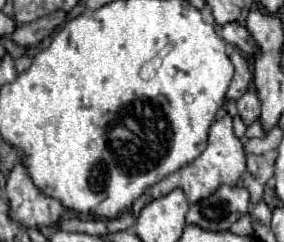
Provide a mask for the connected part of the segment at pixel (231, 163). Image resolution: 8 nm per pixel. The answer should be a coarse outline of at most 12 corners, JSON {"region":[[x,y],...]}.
{"region":[[231,117],[213,121],[207,149],[151,187],[183,189],[189,203],[237,185],[245,151]]}

